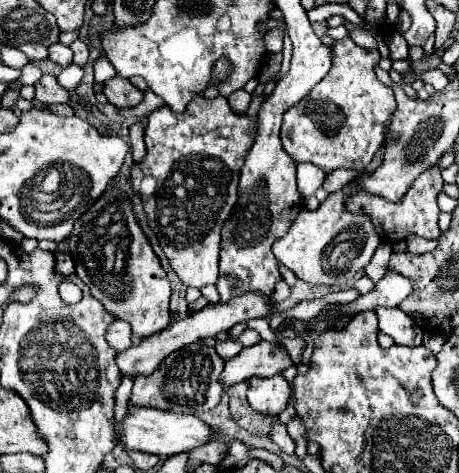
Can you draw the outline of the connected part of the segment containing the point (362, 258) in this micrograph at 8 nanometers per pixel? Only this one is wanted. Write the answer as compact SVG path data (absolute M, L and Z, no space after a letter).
M334 192L320 204L316 212L302 210L288 234L276 240L272 246L276 260L288 266L298 280L308 284L342 286L370 262L376 248L380 246L380 236L376 234L370 220L364 214L348 214L344 210L344 200L346 198L342 192Z

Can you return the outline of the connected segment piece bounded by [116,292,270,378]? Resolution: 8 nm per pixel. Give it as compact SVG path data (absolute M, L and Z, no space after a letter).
M248 292L244 296L238 296L238 298L230 300L230 302L220 302L216 306L204 306L202 310L198 310L198 312L186 316L186 318L172 320L166 330L162 330L162 332L142 340L140 344L134 344L128 350L120 352L116 356L116 364L118 364L120 372L122 372L122 376L128 376L128 378L148 376L160 366L160 362L168 354L176 352L176 350L182 350L182 348L186 348L188 344L192 344L192 342L196 342L200 338L208 338L208 336L216 336L220 332L226 332L238 322L248 322L252 318L262 318L262 316L268 314L268 306L270 306L270 300L264 298L262 294L256 294L256 292Z

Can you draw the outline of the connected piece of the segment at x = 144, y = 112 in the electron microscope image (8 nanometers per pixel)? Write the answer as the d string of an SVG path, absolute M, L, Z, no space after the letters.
M146 90L144 92L144 100L138 104L138 106L134 106L132 108L132 114L134 114L134 118L146 118L150 112L154 112L156 108L160 108L164 102L154 94L154 92L150 92L150 90Z

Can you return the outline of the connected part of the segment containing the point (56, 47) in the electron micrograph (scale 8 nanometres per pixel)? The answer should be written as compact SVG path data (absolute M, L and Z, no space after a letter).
M56 42L56 44L52 44L52 46L48 48L48 52L50 52L48 58L50 58L52 62L60 64L60 66L68 66L68 64L72 62L72 50L70 50L66 44Z

